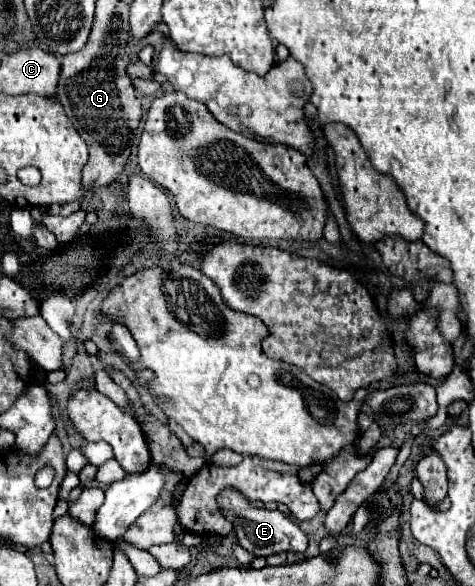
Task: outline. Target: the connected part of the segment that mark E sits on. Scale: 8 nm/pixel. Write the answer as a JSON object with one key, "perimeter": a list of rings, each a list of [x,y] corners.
{"perimeter":[[[226,489],[216,499],[220,503],[220,509],[224,511],[224,517],[234,523],[234,531],[238,533],[240,545],[254,553],[256,557],[268,557],[274,553],[304,553],[308,549],[308,537],[306,533],[294,523],[290,517],[282,515],[280,511],[266,511],[256,509],[250,501],[246,501],[238,491]]]}

